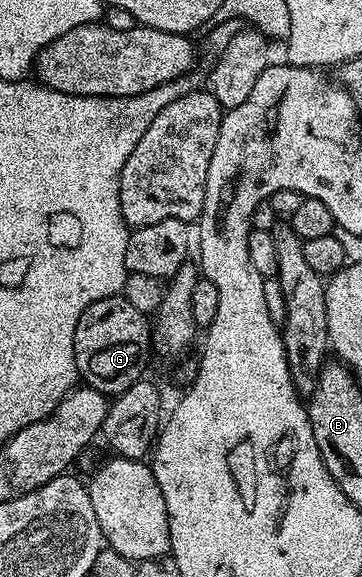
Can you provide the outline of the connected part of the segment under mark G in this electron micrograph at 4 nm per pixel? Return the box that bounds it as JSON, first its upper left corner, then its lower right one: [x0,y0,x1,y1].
[74,294,152,396]

